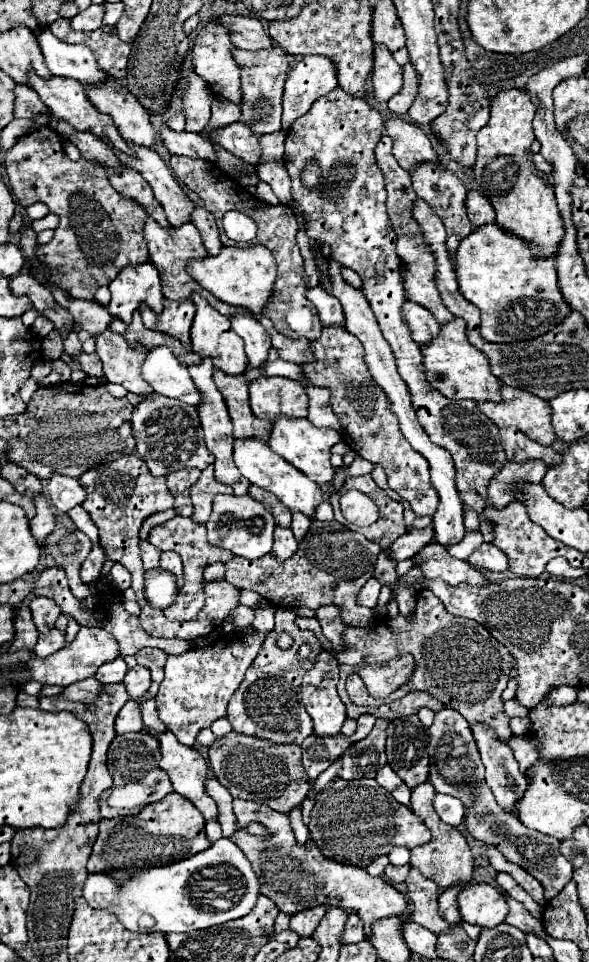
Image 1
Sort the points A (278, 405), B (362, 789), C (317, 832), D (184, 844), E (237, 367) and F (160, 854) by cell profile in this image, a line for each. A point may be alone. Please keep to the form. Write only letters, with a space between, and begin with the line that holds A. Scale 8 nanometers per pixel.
A
B C
D F
E

